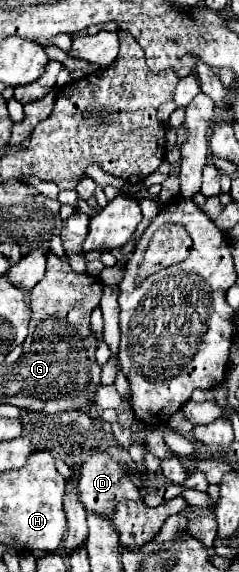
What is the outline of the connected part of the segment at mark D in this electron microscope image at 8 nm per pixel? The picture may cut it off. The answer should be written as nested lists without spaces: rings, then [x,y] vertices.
[[[97,453],[83,461],[81,475],[79,475],[79,489],[81,489],[81,501],[89,513],[101,513],[101,515],[111,517],[111,521],[117,525],[117,529],[121,533],[123,549],[127,549],[127,551],[145,547],[159,533],[159,529],[167,517],[183,513],[189,507],[183,497],[175,497],[171,501],[161,503],[155,509],[149,509],[141,501],[139,491],[137,491],[135,483],[129,479],[129,475],[107,453]]]

